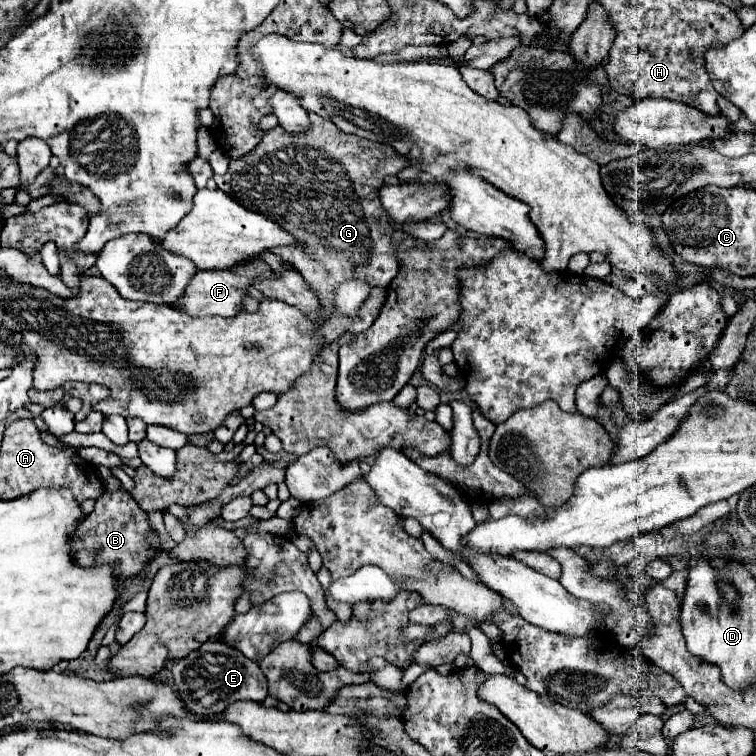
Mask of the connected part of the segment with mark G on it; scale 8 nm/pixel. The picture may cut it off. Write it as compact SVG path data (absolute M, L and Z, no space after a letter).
M312 113L310 121L312 121L312 129L306 133L294 135L294 133L284 131L280 125L274 127L272 131L264 133L262 141L258 143L258 147L252 153L248 153L242 159L230 161L228 173L214 175L214 181L234 201L248 207L250 211L270 217L274 223L278 223L282 229L286 229L288 233L292 233L298 241L302 241L306 245L306 247L298 245L292 249L282 247L282 249L274 249L274 253L284 257L286 261L290 261L298 269L298 273L302 273L306 283L318 293L320 303L326 305L328 309L332 309L334 299L336 299L336 289L338 289L338 285L342 285L342 281L364 279L370 287L388 287L390 281L398 275L396 255L390 245L394 231L406 231L408 235L412 235L416 239L434 241L448 227L442 223L434 223L434 221L422 221L422 223L418 221L412 225L394 223L388 217L388 213L384 211L378 191L382 187L384 177L398 175L408 165L408 161L404 157L400 157L398 153L394 153L394 149L390 149L390 145L372 143L358 135L342 133L340 129L336 129L336 125L330 119L324 119L324 117L318 117Z

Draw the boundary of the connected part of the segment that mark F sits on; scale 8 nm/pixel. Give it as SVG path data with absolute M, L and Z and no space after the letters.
M250 261L240 267L234 267L230 271L200 271L194 275L194 281L188 285L180 305L176 309L190 313L192 317L202 317L202 315L222 315L222 317L234 317L236 313L242 311L244 305L244 295L248 293L246 289L254 283L254 279L262 277L272 277L270 267L264 261Z

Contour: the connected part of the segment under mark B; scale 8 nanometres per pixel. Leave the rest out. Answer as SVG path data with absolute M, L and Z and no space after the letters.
M114 491L104 493L96 499L96 509L80 521L80 527L74 535L74 553L80 555L82 561L78 561L80 567L94 567L94 565L114 565L116 575L120 581L138 575L148 561L156 555L156 551L148 545L146 533L152 531L148 523L148 515L138 507L138 503L132 499L126 491Z

